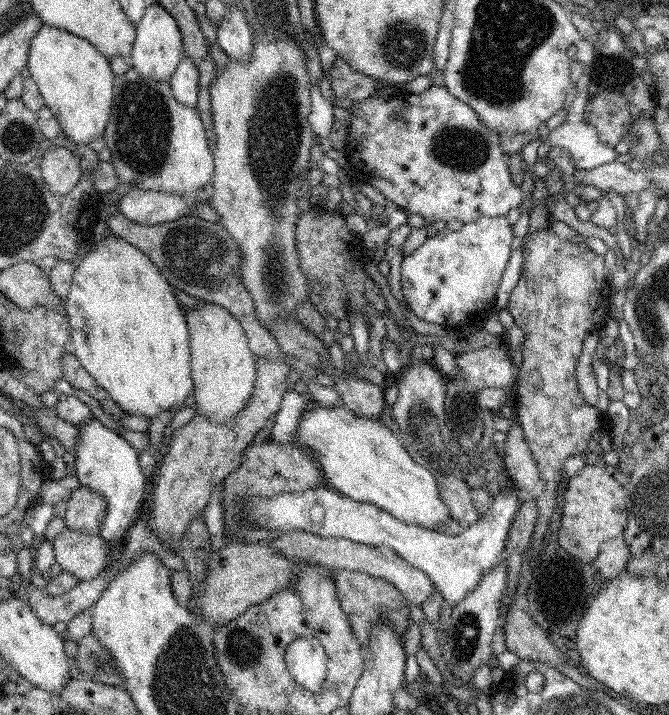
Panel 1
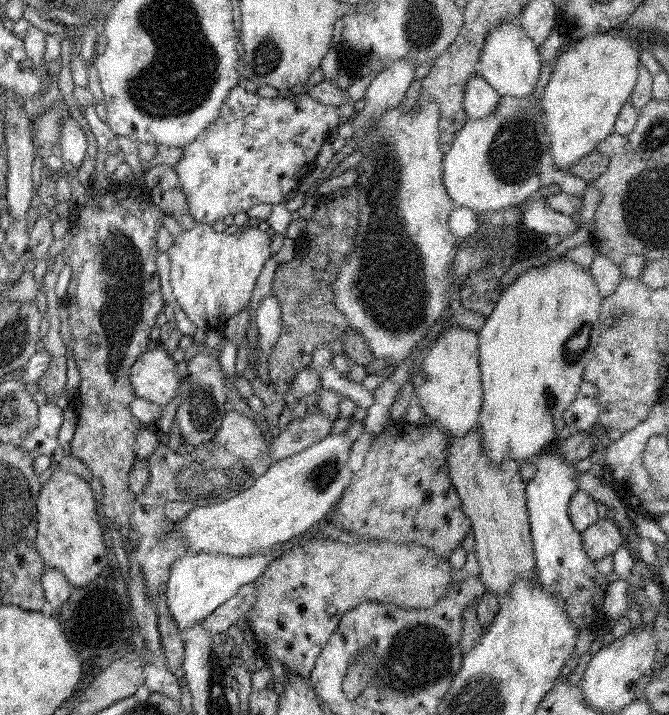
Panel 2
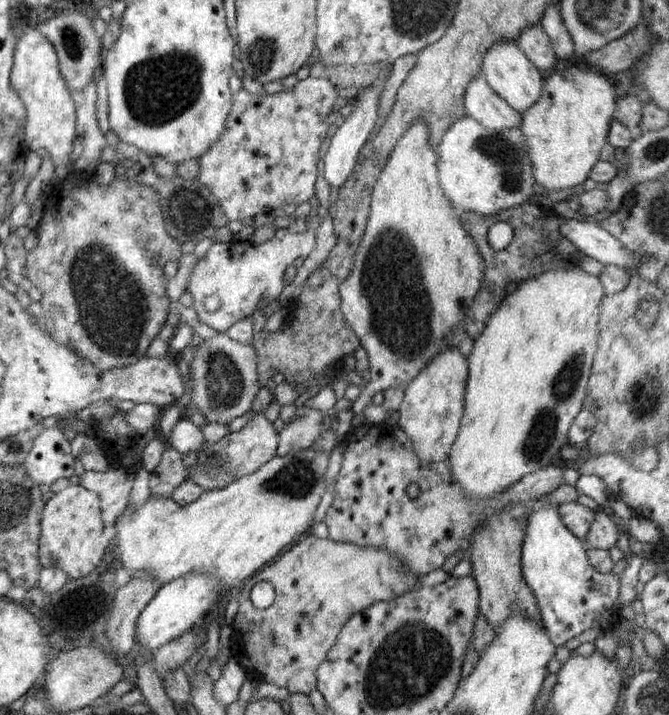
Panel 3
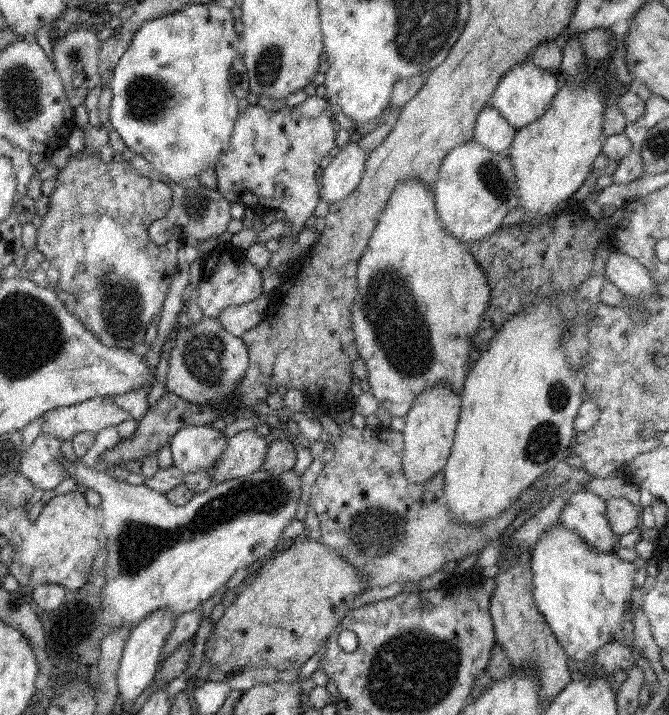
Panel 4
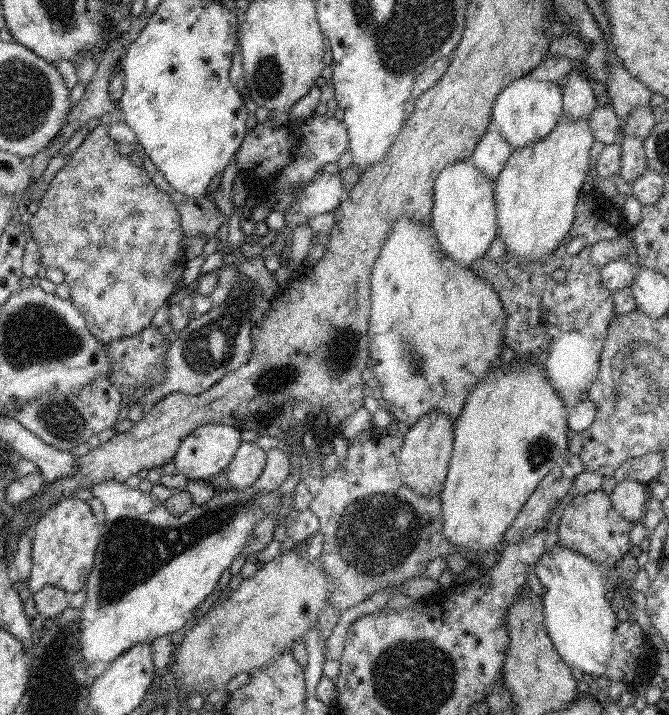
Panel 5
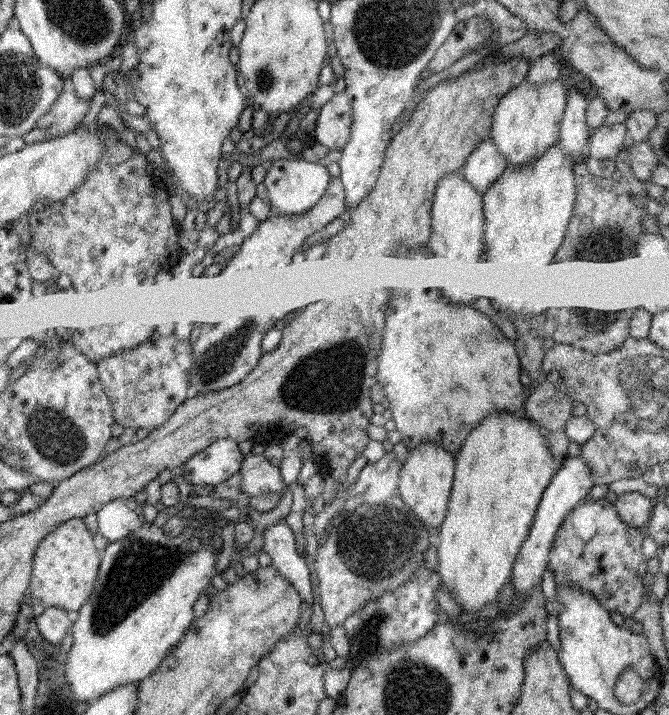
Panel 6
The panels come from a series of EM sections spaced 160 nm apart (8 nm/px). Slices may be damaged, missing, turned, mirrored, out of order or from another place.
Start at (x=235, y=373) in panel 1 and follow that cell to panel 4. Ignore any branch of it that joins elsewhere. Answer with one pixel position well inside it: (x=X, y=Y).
(x=430, y=427)

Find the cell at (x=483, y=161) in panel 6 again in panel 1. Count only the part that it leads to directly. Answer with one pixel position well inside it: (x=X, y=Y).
(x=184, y=83)

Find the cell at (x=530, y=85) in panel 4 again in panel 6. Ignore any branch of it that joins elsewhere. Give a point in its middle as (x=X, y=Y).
(x=527, y=121)

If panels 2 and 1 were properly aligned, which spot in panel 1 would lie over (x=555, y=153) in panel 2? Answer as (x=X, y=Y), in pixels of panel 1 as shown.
(x=113, y=160)

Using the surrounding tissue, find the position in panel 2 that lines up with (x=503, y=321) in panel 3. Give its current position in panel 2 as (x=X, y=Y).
(x=507, y=321)

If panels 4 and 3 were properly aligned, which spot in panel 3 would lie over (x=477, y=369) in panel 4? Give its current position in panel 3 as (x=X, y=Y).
(x=478, y=368)

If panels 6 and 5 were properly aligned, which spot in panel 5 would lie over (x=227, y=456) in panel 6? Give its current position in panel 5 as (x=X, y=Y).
(x=226, y=445)

